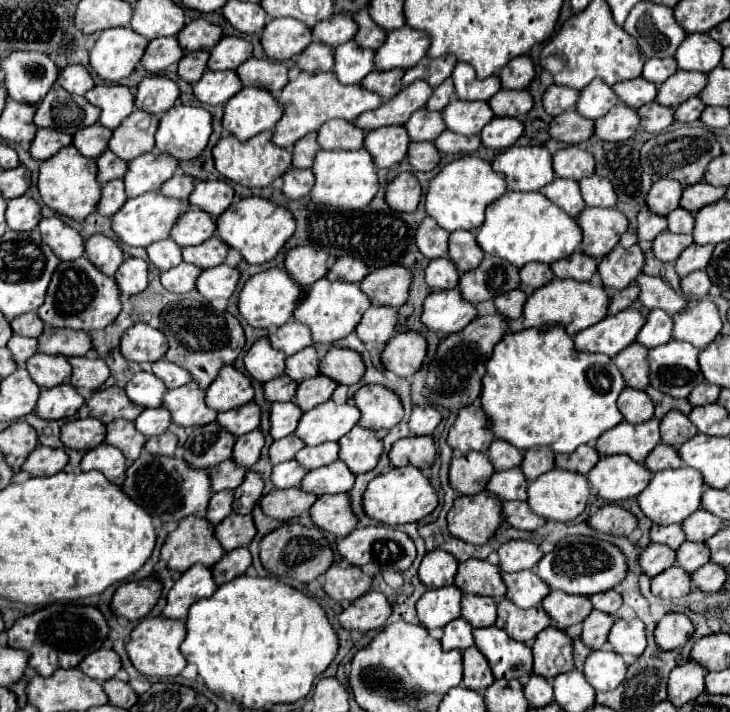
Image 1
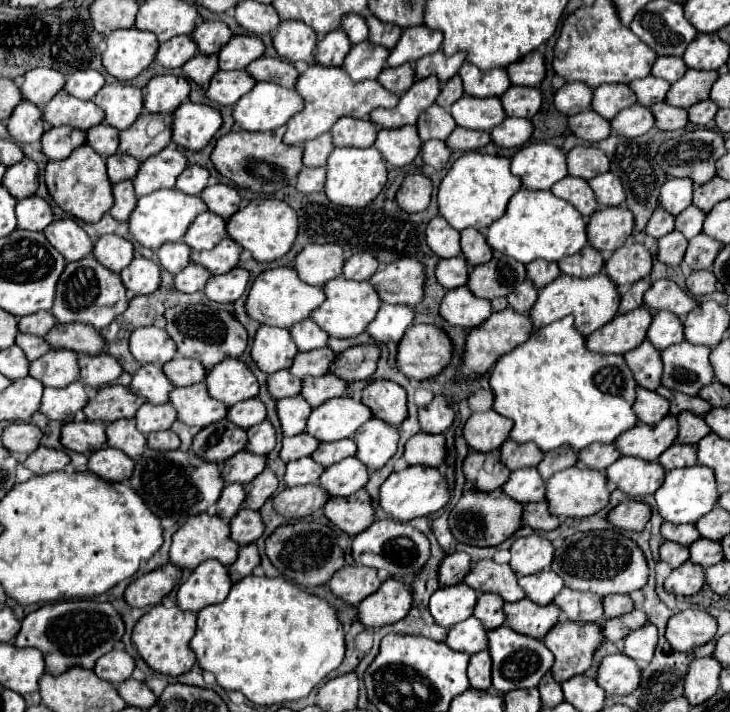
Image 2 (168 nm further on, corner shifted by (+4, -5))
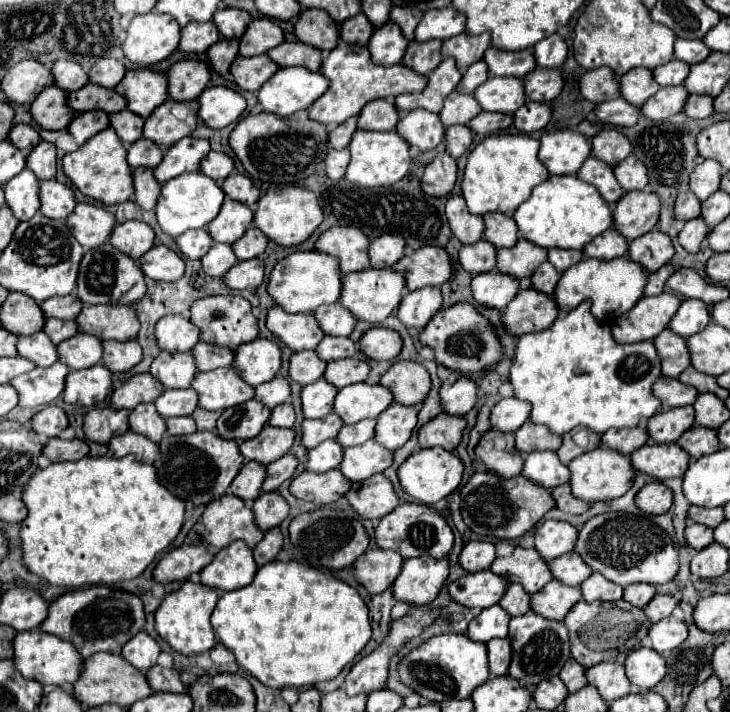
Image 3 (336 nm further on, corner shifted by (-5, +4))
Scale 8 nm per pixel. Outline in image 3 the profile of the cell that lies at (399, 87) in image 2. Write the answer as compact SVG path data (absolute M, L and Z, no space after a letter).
M441 40L411 42L403 56L403 64L419 74L431 74L441 62L441 44Z

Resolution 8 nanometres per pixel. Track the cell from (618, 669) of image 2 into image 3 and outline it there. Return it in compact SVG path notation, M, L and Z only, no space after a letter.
M643 646L643 648L635 650L633 654L629 654L629 658L625 662L625 670L627 670L627 678L631 680L631 684L645 692L645 690L657 686L665 678L667 662L653 648Z

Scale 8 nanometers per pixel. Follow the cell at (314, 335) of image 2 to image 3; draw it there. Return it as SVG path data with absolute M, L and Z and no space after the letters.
M339 302L319 306L319 310L315 310L315 316L321 330L329 336L349 336L357 324L355 316Z

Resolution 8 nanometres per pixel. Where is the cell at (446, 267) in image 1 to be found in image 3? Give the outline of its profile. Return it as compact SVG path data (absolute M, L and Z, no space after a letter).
M479 240L475 244L467 244L461 248L459 262L471 274L491 272L495 270L495 254L497 254L497 248L491 246L491 242Z

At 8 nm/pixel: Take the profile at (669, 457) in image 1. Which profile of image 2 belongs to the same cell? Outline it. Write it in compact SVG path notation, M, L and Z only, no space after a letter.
M672 443L658 459L658 463L670 471L670 469L678 469L678 467L692 467L696 465L696 447L694 445L680 445L680 443Z

